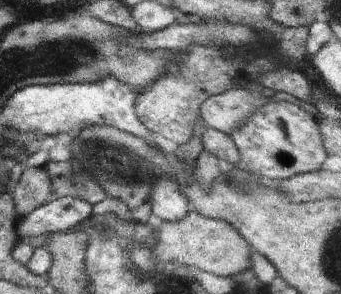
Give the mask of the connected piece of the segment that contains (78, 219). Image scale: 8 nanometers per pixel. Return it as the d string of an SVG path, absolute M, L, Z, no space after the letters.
M71 197L50 199L17 221L18 238L73 231L92 215L92 205L87 201Z

